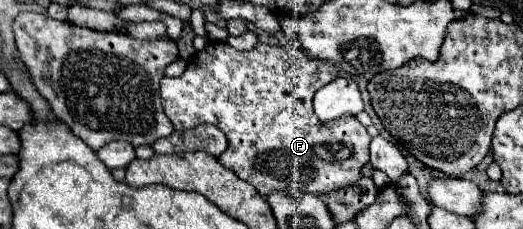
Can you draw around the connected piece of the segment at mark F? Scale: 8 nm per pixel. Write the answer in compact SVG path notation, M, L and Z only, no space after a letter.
M208 41L208 45L194 55L194 59L188 63L186 71L180 77L164 77L162 79L160 93L162 93L164 113L172 121L174 129L182 131L182 129L190 129L190 127L196 127L196 125L202 125L202 123L212 123L212 125L220 127L226 133L226 137L228 137L228 149L218 157L218 161L224 167L232 169L242 181L254 185L260 195L268 197L272 191L304 191L304 193L312 193L312 195L326 195L326 193L330 193L330 191L334 191L338 187L354 185L362 177L360 171L368 163L368 157L370 157L368 145L370 145L370 139L372 139L368 135L366 127L360 125L356 117L340 117L336 121L320 121L314 115L314 109L312 109L314 91L318 91L318 87L334 81L336 77L338 77L338 69L334 65L330 65L326 61L320 61L320 59L310 59L304 51L300 51L296 47L290 47L290 45L264 45L264 43L258 43L252 51L238 51L238 49L230 47L224 41Z

